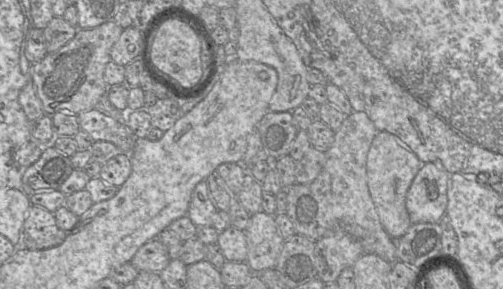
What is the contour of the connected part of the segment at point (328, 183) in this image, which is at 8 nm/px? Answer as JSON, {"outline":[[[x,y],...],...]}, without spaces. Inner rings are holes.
{"outline":[[[353,112],[346,116],[340,128],[335,131],[332,145],[326,150],[326,162],[318,177],[307,184],[294,184],[289,188],[284,188],[287,196],[285,213],[293,222],[297,234],[317,241],[333,232],[345,231],[359,241],[364,253],[376,254],[389,263],[395,263],[397,261],[396,241],[383,228],[367,184],[367,155],[378,132],[364,112]]]}

